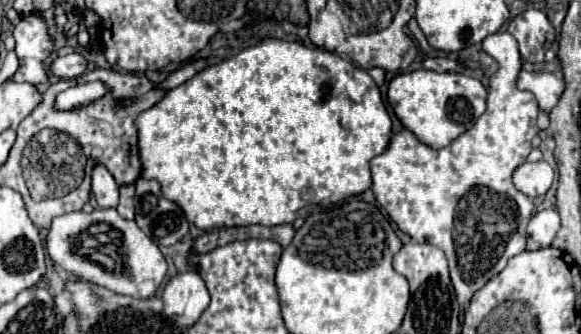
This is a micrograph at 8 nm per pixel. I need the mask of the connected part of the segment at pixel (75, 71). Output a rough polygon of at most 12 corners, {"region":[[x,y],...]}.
{"region":[[80,54],[58,56],[50,62],[50,74],[78,78],[86,72]]}

